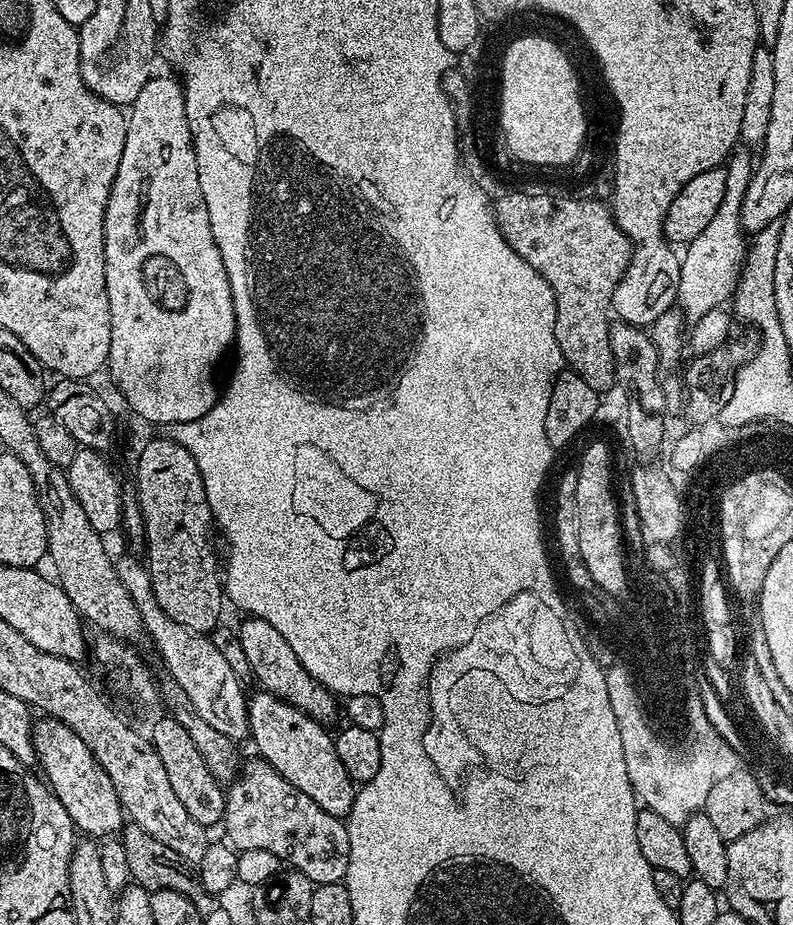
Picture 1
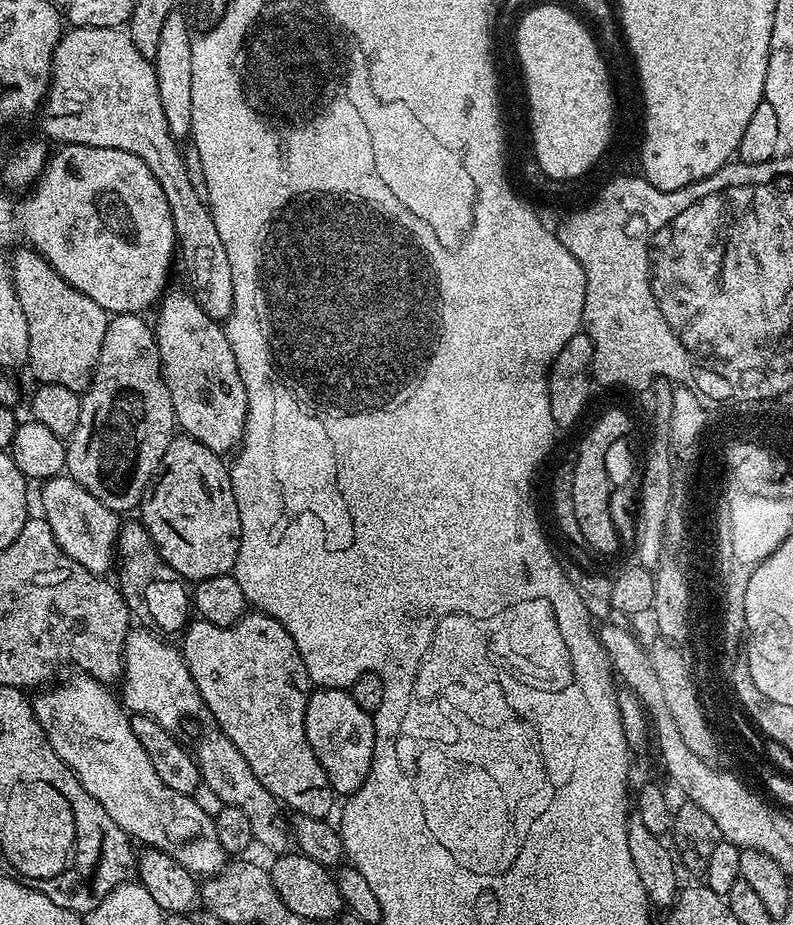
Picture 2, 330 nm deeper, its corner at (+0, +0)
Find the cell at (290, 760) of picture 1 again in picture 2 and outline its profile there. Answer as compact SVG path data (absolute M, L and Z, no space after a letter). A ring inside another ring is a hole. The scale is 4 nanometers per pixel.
M249 611L230 626L214 626L210 622L196 618L189 623L182 633L182 651L184 661L190 670L190 678L198 686L198 694L204 700L207 715L213 716L215 727L238 746L242 758L250 762L254 778L270 790L270 794L279 800L285 809L293 808L293 813L309 816L315 820L331 817L334 793L322 762L314 758L310 742L306 738L306 706L310 695L310 681L302 654L294 646L294 638L274 618L265 612Z

